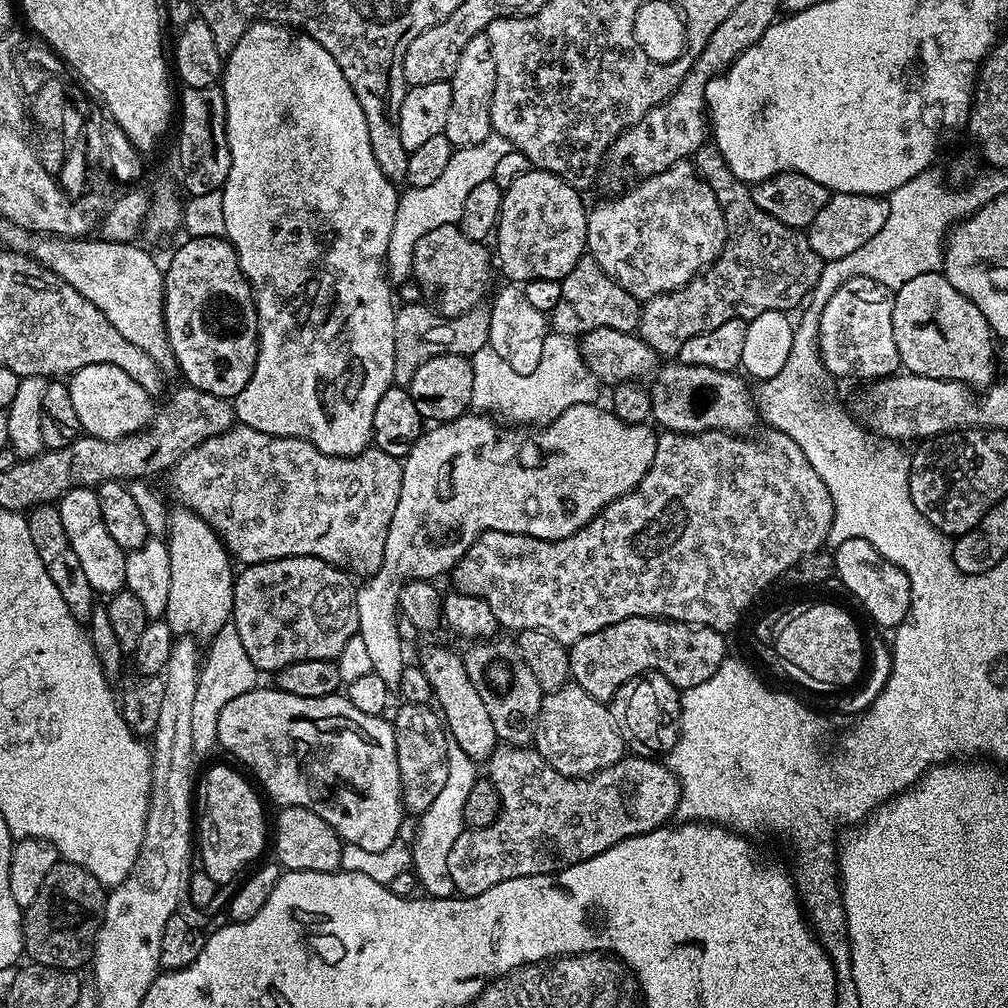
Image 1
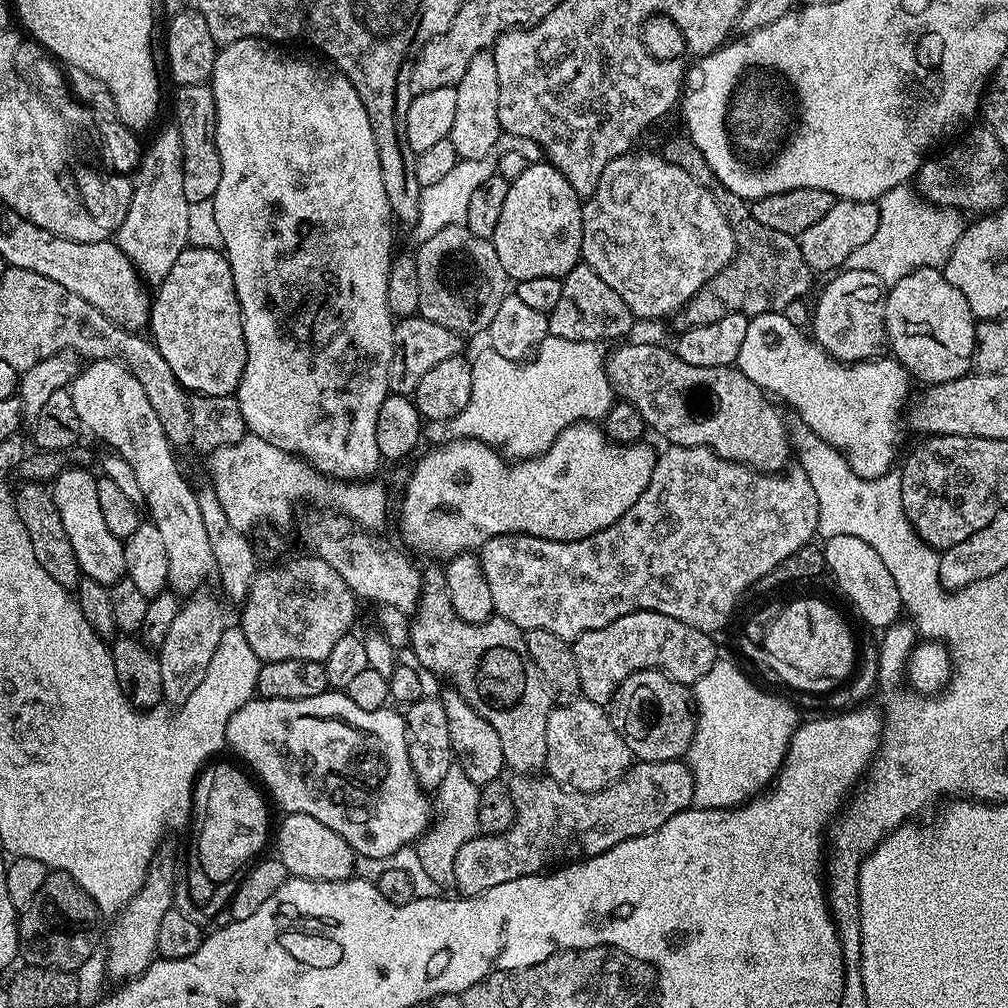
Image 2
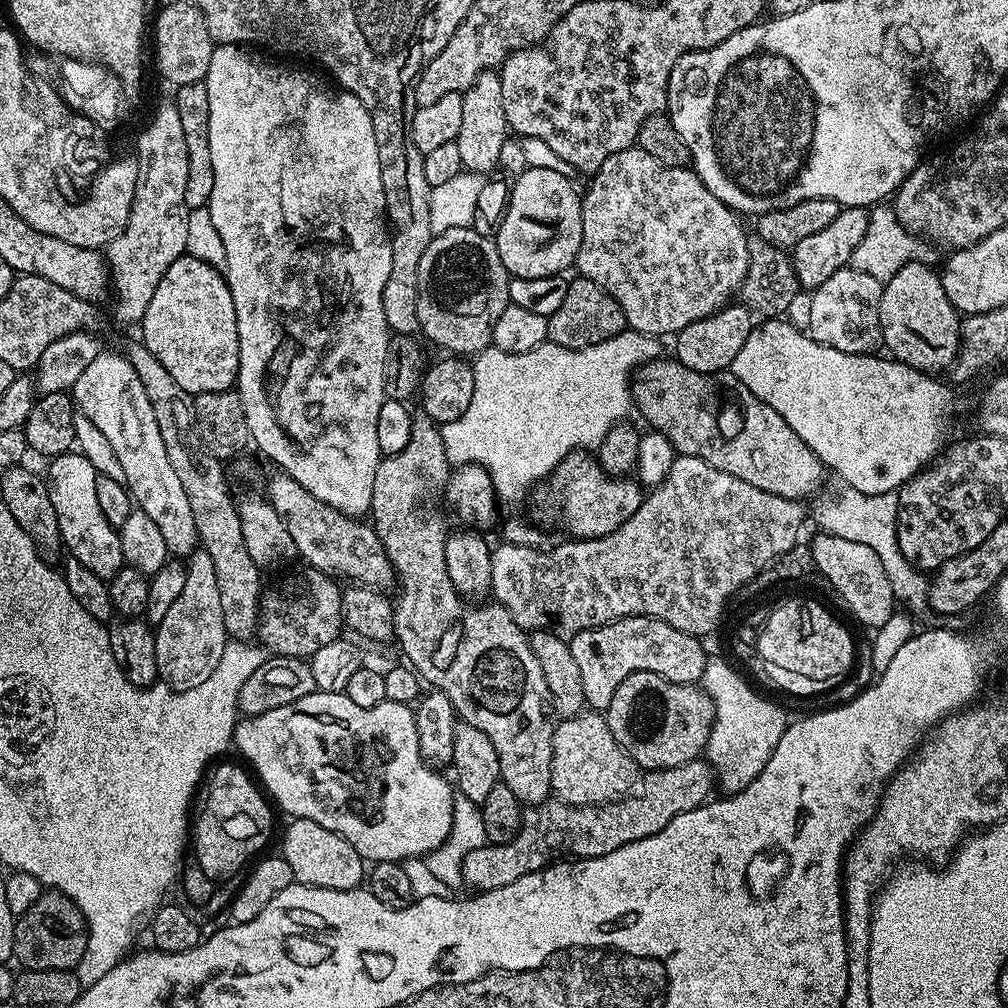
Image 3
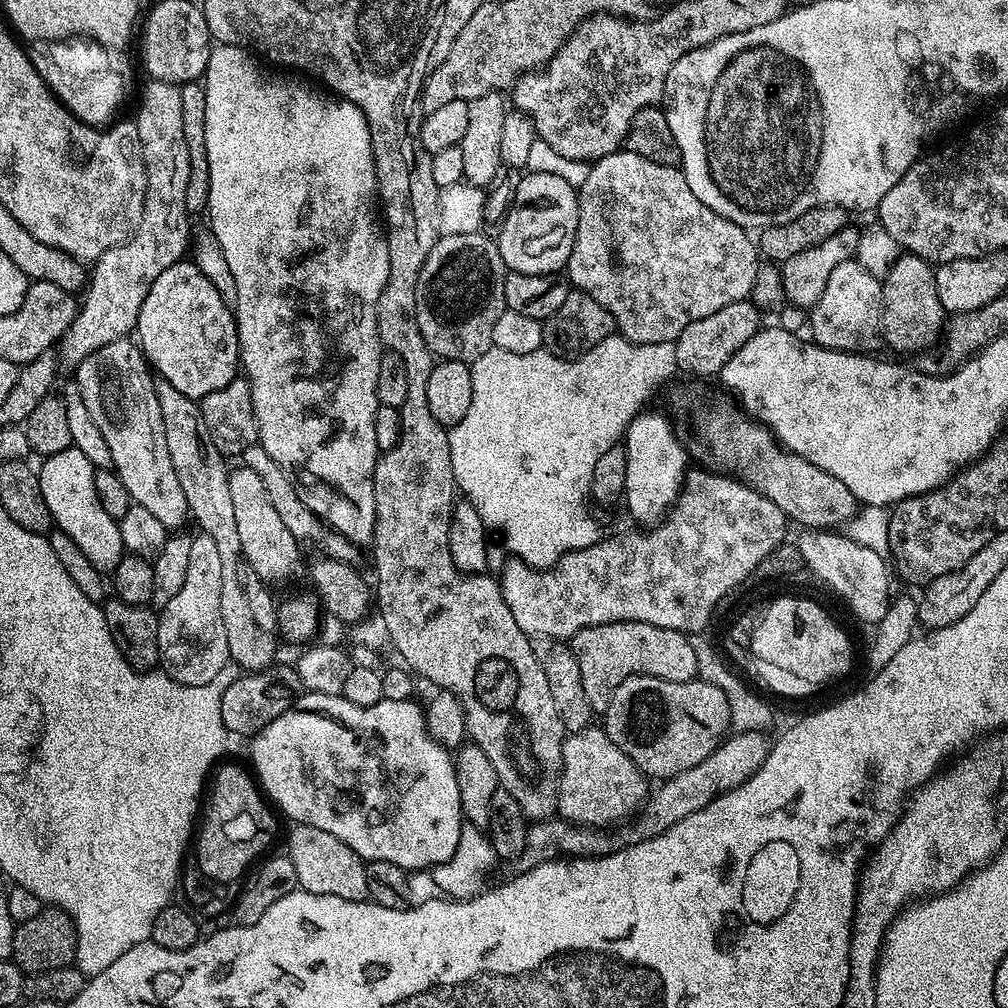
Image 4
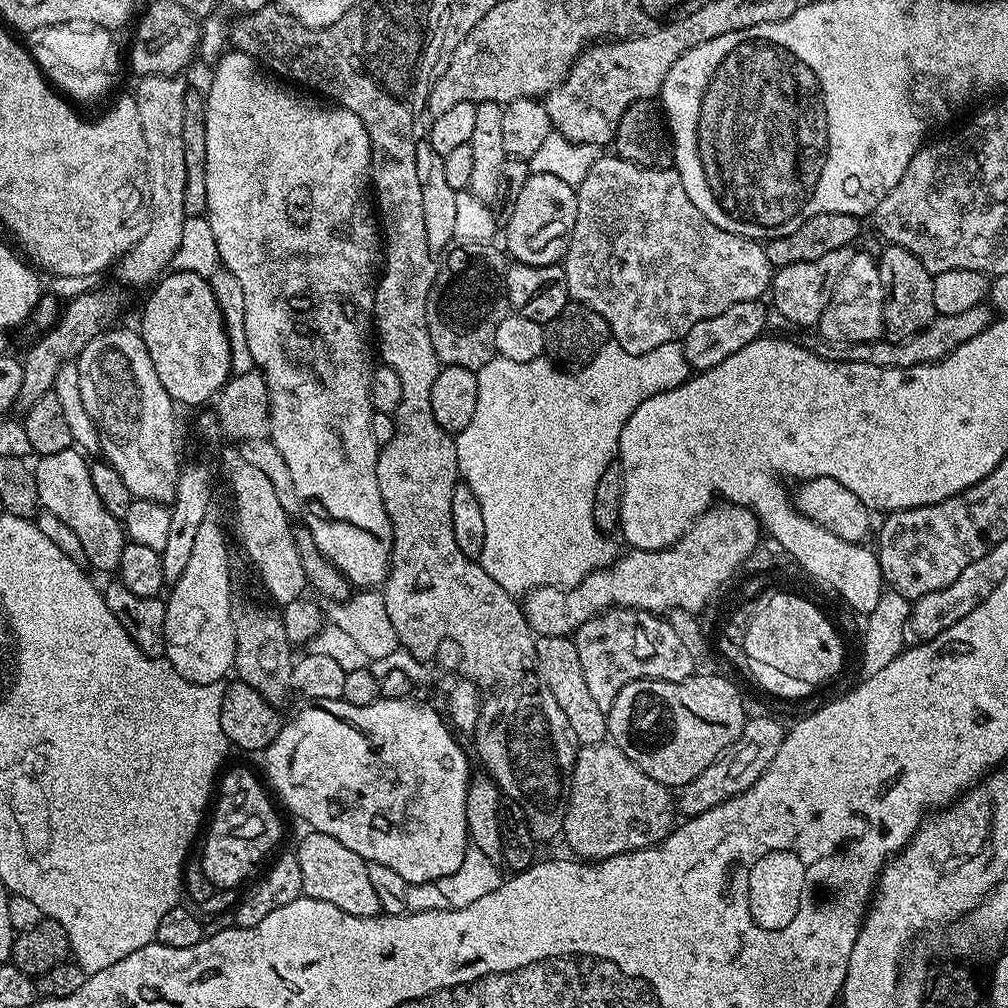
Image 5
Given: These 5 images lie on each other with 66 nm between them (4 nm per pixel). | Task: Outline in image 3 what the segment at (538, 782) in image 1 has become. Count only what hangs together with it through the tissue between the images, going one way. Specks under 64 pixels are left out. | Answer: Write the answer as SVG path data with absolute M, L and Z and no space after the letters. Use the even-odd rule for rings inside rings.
M704 758L673 768L657 768L645 776L648 777L644 780L644 796L628 794L599 807L576 808L555 798L525 807L520 832L513 840L505 844L487 843L483 848L465 854L461 870L463 883L469 884L473 893L489 892L498 890L498 886L510 886L510 882L518 882L518 878L534 874L561 858L610 854L610 850L618 850L618 846L626 846L626 842L658 834L670 818L699 808L713 795L714 773Z

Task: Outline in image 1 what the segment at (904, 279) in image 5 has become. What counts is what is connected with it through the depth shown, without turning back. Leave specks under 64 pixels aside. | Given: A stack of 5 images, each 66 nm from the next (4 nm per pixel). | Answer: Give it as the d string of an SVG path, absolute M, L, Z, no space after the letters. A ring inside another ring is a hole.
M939 270L932 273L920 274L916 278L909 280L904 286L894 292L892 305L894 306L894 314L892 315L892 321L894 322L894 342L898 346L900 363L907 369L907 371L912 372L915 376L962 382L963 384L967 384L968 387L973 390L987 389L988 385L997 379L996 348L992 345L992 340L994 341L992 327L988 324L987 318L982 314L982 310L978 310L978 306L974 306L974 302L970 302L961 294L961 292L954 290L954 286L950 286L950 282L944 277L943 271Z

